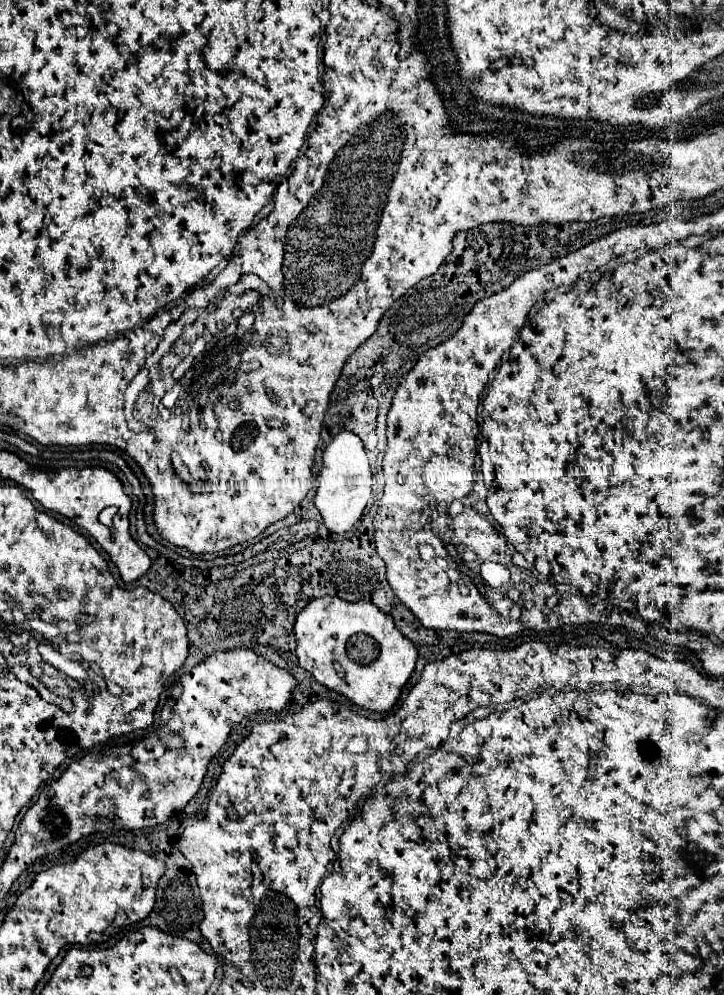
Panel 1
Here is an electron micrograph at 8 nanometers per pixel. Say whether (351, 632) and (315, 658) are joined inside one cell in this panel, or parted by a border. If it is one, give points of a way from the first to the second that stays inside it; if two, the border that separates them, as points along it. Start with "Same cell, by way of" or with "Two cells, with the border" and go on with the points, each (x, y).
Same cell, by way of (325, 633)

